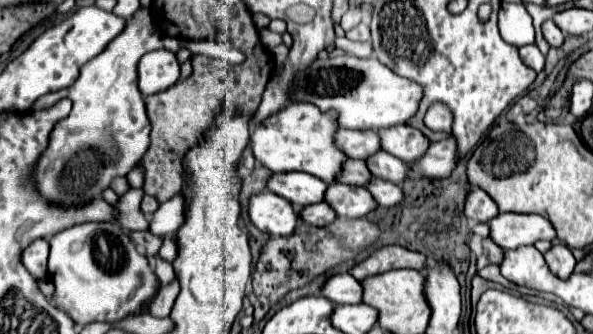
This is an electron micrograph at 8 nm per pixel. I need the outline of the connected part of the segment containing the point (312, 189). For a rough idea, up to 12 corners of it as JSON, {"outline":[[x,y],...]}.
{"outline":[[274,173],[268,189],[298,211],[324,201],[328,185],[308,173]]}

